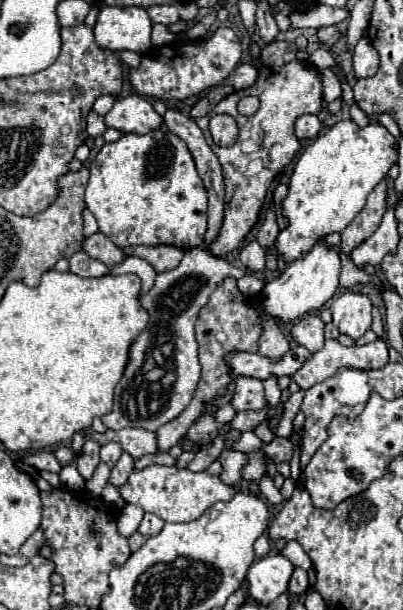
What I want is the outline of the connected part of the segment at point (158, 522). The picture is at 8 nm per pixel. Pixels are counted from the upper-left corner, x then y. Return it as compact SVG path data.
M146 513L142 519L142 525L140 525L140 533L146 537L152 537L152 535L158 535L162 531L162 527L164 527L164 521L158 515Z

